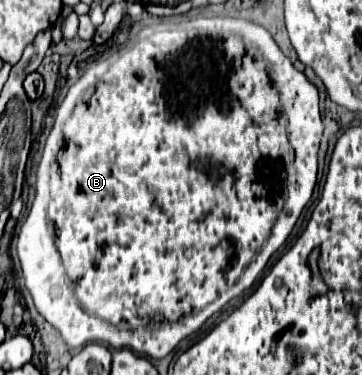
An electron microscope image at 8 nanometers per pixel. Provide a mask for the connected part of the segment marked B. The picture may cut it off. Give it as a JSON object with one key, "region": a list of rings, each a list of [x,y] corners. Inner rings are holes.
{"region":[[[216,16],[216,18],[198,18],[194,22],[188,22],[188,24],[180,24],[180,28],[174,28],[174,30],[164,30],[164,32],[156,32],[148,38],[142,38],[134,44],[134,48],[130,48],[126,54],[122,54],[106,72],[104,76],[94,84],[94,86],[88,86],[86,92],[78,98],[78,102],[74,104],[70,116],[64,120],[64,124],[58,128],[52,128],[52,132],[48,134],[46,138],[46,146],[44,146],[44,158],[40,160],[40,166],[38,166],[38,180],[36,180],[36,196],[34,196],[34,202],[32,202],[32,208],[30,208],[30,214],[26,218],[26,222],[22,224],[20,228],[20,234],[18,234],[18,258],[20,258],[20,264],[22,264],[22,274],[24,274],[24,280],[26,280],[26,288],[34,300],[34,306],[38,310],[40,316],[44,316],[44,320],[62,336],[62,340],[74,350],[74,356],[82,350],[82,346],[90,344],[90,342],[100,342],[100,344],[108,344],[112,348],[130,348],[132,352],[138,352],[138,354],[146,354],[150,358],[164,358],[166,354],[170,354],[174,350],[174,346],[186,338],[188,334],[200,330],[200,326],[212,316],[223,309],[223,307],[233,298],[244,294],[261,276],[265,269],[272,254],[274,254],[288,238],[288,234],[292,232],[300,212],[302,212],[304,206],[308,204],[308,200],[312,198],[312,192],[314,192],[314,186],[316,186],[316,178],[318,178],[318,150],[320,150],[320,140],[322,140],[322,132],[324,132],[324,124],[322,124],[322,118],[320,118],[320,110],[318,110],[318,88],[306,78],[304,72],[296,70],[292,66],[292,62],[282,54],[282,50],[278,48],[278,44],[274,42],[274,38],[270,36],[270,32],[266,32],[262,26],[250,22],[250,20],[242,20],[242,18],[228,18],[228,16]],[[226,22],[248,22],[248,36],[244,34],[242,28],[236,28],[236,26],[230,26]],[[132,238],[140,238],[138,242],[138,248],[130,248],[130,240]]]}

